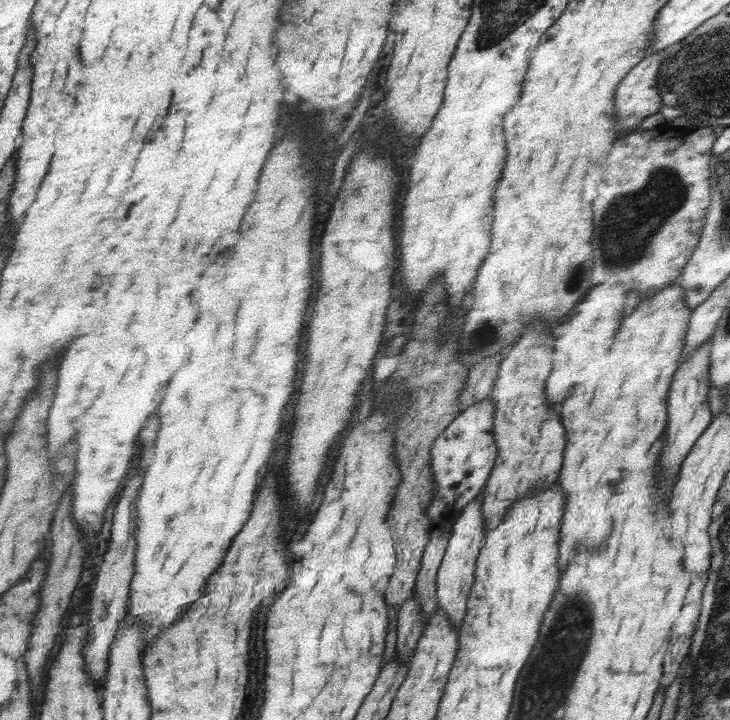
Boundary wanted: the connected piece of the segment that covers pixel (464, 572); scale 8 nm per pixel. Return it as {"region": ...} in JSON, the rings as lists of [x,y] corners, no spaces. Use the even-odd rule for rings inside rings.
{"region":[[[483,492],[478,495],[466,508],[459,519],[456,519],[451,528],[449,541],[441,565],[436,575],[436,594],[438,606],[442,607],[453,622],[455,629],[463,622],[467,614],[467,600],[471,588],[475,584],[475,564],[478,562],[479,552],[482,550],[485,539],[485,518],[483,515]]]}

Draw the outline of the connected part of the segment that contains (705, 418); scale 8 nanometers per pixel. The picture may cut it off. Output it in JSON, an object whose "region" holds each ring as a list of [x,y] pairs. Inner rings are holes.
{"region":[[[711,340],[694,349],[689,357],[679,364],[679,368],[674,374],[673,383],[667,396],[668,432],[666,432],[666,436],[668,436],[668,450],[664,452],[664,472],[662,472],[664,474],[664,486],[660,484],[657,487],[672,487],[677,482],[678,472],[680,472],[684,460],[687,459],[688,452],[692,451],[702,432],[710,426],[712,419],[714,419],[714,412],[709,404],[709,393],[713,390],[709,368],[711,368]]]}

